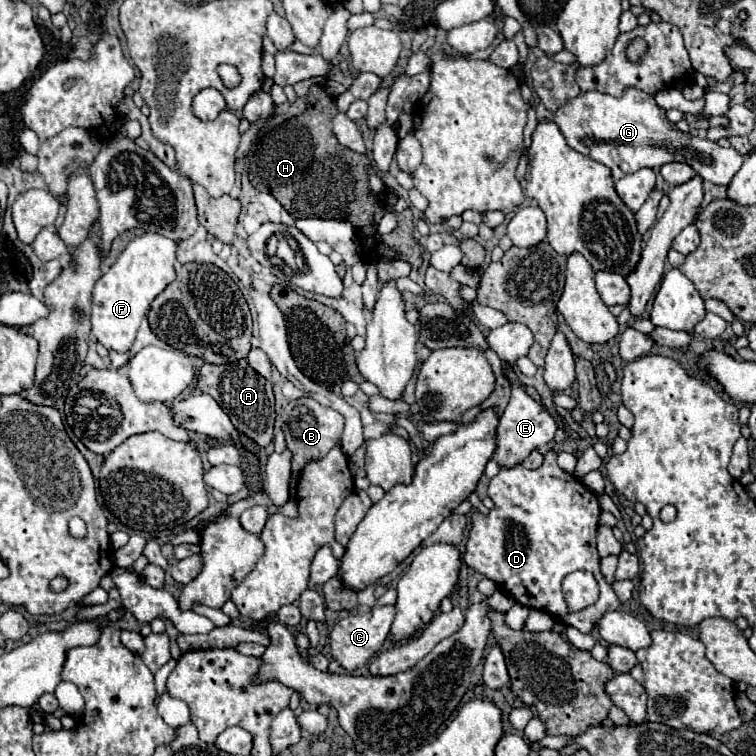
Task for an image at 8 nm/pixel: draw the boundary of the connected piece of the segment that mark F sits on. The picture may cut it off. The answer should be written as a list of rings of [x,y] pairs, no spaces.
[[[145,232],[133,238],[121,252],[117,262],[103,274],[93,288],[93,308],[91,308],[91,334],[107,350],[129,352],[141,320],[147,316],[151,302],[165,290],[167,284],[175,280],[175,250],[177,242]]]

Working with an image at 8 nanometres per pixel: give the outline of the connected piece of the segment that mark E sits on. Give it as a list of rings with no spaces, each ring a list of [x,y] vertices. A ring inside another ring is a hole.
[[[507,364],[507,372],[505,374],[507,374],[509,382],[513,382],[513,394],[511,394],[511,400],[509,400],[505,412],[501,414],[501,422],[499,422],[499,428],[497,428],[499,444],[497,444],[497,450],[493,454],[493,460],[497,460],[503,468],[511,468],[511,466],[521,464],[533,450],[549,444],[559,426],[557,426],[555,418],[543,408],[541,402],[537,402],[531,396],[527,396],[521,380],[519,380],[519,384],[515,384],[517,372],[515,372],[515,368],[511,364]]]

